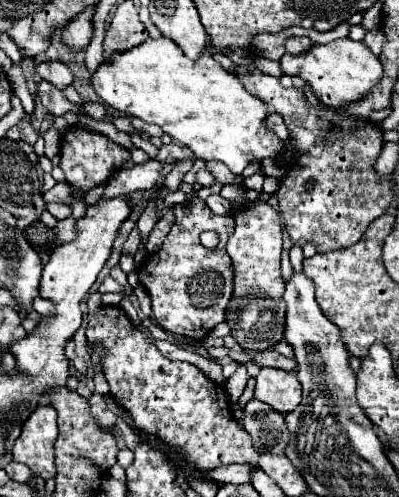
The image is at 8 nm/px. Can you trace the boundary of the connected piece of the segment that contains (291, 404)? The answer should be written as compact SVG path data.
M265 367L255 381L255 399L279 413L291 413L301 403L301 383L295 373Z

